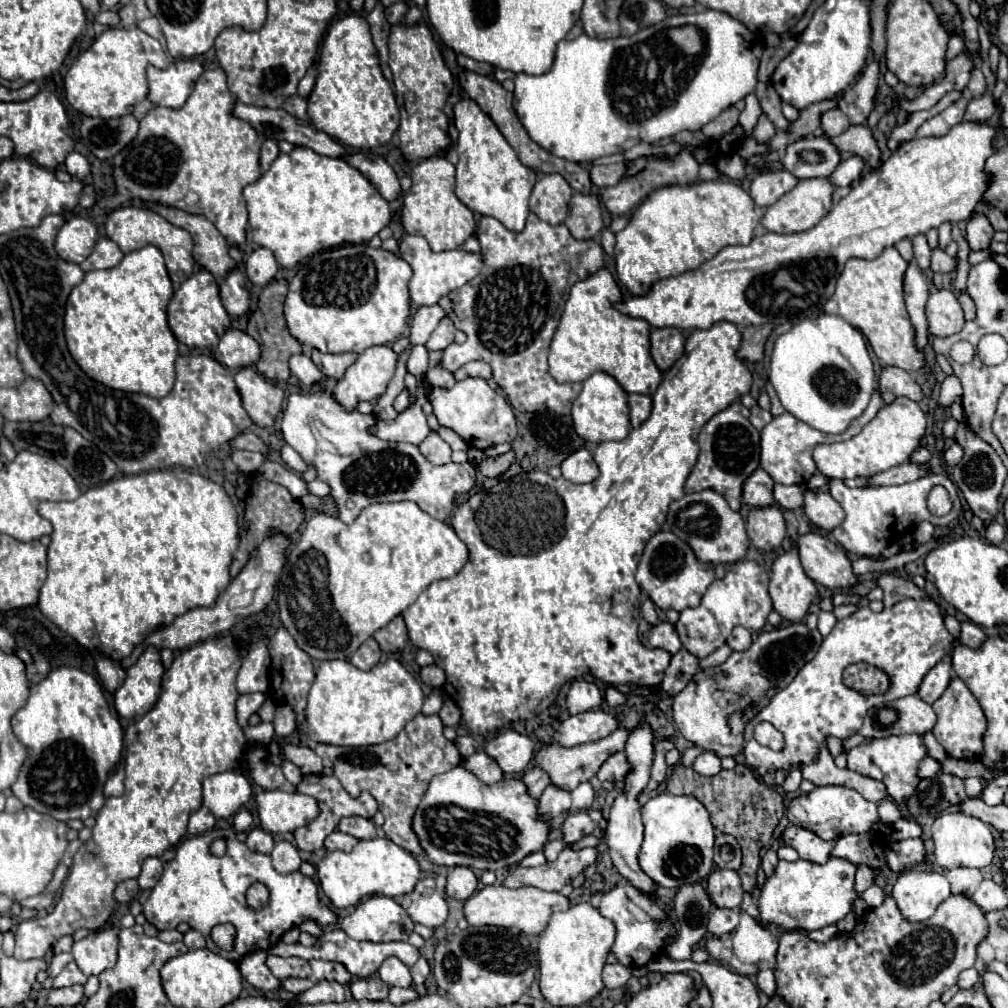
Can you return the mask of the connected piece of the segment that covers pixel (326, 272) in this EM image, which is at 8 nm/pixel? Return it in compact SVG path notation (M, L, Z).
M346 245L316 253L290 281L290 289L284 301L284 317L288 329L300 343L328 353L356 351L362 353L374 345L388 345L402 337L408 329L410 315L410 293L408 281L412 267L396 253L374 249L368 245Z

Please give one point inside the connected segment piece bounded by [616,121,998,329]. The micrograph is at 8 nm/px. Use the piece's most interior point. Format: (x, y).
(927, 181)

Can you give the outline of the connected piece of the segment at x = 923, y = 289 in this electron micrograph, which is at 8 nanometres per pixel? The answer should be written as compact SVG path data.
M910 261L910 267L904 277L904 297L906 297L906 307L908 307L912 327L916 331L914 343L918 351L924 351L928 345L928 321L924 315L924 305L926 305L928 295L930 293L928 293L928 285L922 271L918 269L916 261Z

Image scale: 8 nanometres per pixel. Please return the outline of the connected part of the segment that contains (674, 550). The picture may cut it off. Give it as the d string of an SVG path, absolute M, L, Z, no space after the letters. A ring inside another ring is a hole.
M660 531L648 541L636 571L636 581L662 611L698 607L704 591L714 579L714 565L698 561L696 555L692 555L692 549L670 531Z

